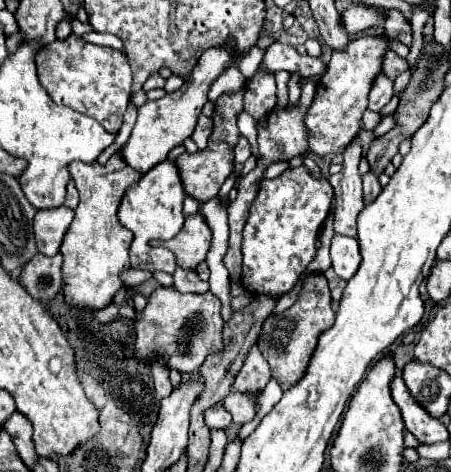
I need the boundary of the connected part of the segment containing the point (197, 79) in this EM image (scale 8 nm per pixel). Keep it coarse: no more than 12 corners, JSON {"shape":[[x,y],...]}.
{"shape":[[234,39],[206,49],[188,81],[138,107],[122,147],[146,173],[184,143],[210,85],[244,53]]}

